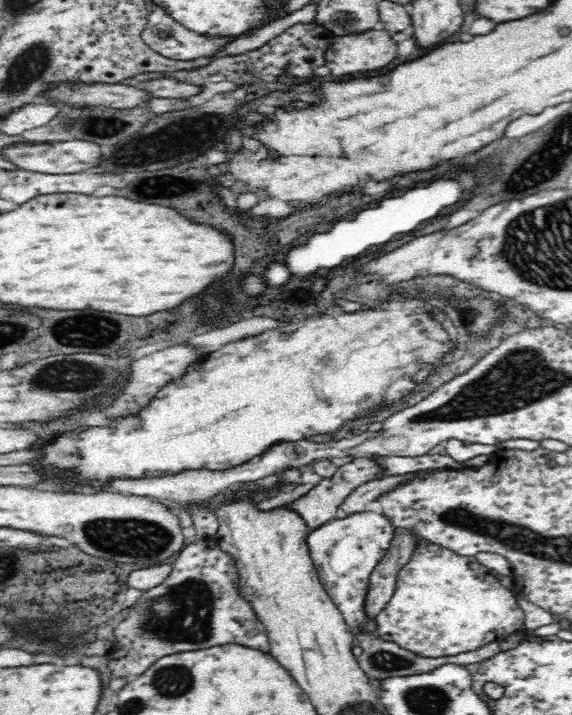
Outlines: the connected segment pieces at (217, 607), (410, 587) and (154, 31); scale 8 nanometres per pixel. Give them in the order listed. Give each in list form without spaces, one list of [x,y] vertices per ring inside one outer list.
[[[218,538],[185,543],[172,566],[168,578],[162,584],[142,591],[126,616],[114,626],[113,645],[107,652],[110,660],[106,670],[110,678],[129,680],[143,674],[150,664],[168,654],[228,642],[269,652],[266,629],[255,616],[250,601],[239,591],[235,558],[222,551]]]
[[[430,543],[416,548],[410,560],[396,574],[396,588],[388,605],[374,618],[377,623],[376,636],[382,640],[430,658],[454,656],[470,652],[488,644],[499,642],[512,633],[520,633],[525,614],[517,604],[512,591],[500,585],[498,576],[482,566],[475,556],[466,557],[452,550]]]
[[[155,6],[149,14],[141,37],[150,49],[162,57],[174,60],[210,57],[210,54],[220,50],[224,44],[234,40],[234,38],[210,38],[194,34],[186,30],[182,24],[174,22],[174,19],[158,6]]]

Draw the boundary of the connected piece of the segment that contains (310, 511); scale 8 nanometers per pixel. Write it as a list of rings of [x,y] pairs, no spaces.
[[[372,455],[354,457],[350,462],[344,463],[336,469],[336,472],[328,478],[322,478],[319,483],[308,491],[304,496],[285,504],[284,509],[294,511],[294,513],[302,517],[302,521],[306,523],[306,527],[311,531],[336,519],[336,510],[345,501],[345,498],[357,487],[365,482],[380,479],[385,476],[383,470],[385,466],[381,464],[379,457]]]

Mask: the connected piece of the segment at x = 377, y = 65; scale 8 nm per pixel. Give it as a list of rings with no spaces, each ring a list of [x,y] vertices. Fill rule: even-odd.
[[[372,28],[366,32],[354,32],[354,34],[344,34],[344,36],[333,35],[324,52],[324,63],[334,76],[346,76],[346,74],[350,76],[354,72],[386,68],[398,52],[397,42],[392,39],[392,35],[389,30]]]

